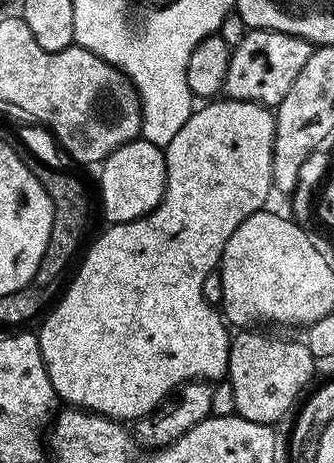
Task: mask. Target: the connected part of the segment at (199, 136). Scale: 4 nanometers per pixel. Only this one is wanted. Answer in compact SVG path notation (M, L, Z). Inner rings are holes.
M214 99L203 109L195 108L190 118L180 131L164 147L166 155L166 190L162 202L147 213L146 216L135 221L124 221L111 224L94 241L94 246L86 253L74 282L66 289L66 294L58 301L58 306L45 314L46 322L42 330L37 330L36 336L40 343L42 358L48 371L48 379L54 388L54 396L59 402L75 409L85 409L87 413L99 413L101 417L111 417L114 421L133 423L139 417L146 417L153 413L179 385L201 379L206 383L217 383L227 376L230 367L231 330L228 328L223 315L206 302L202 288L206 280L219 268L225 244L232 233L244 223L249 216L261 210L266 200L272 194L272 151L274 150L274 113L267 106L257 105L251 101L232 101L229 99Z

